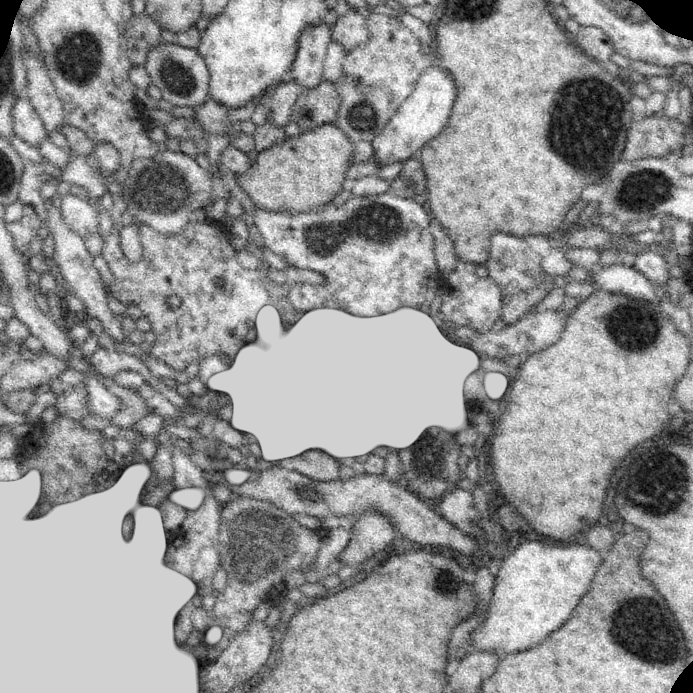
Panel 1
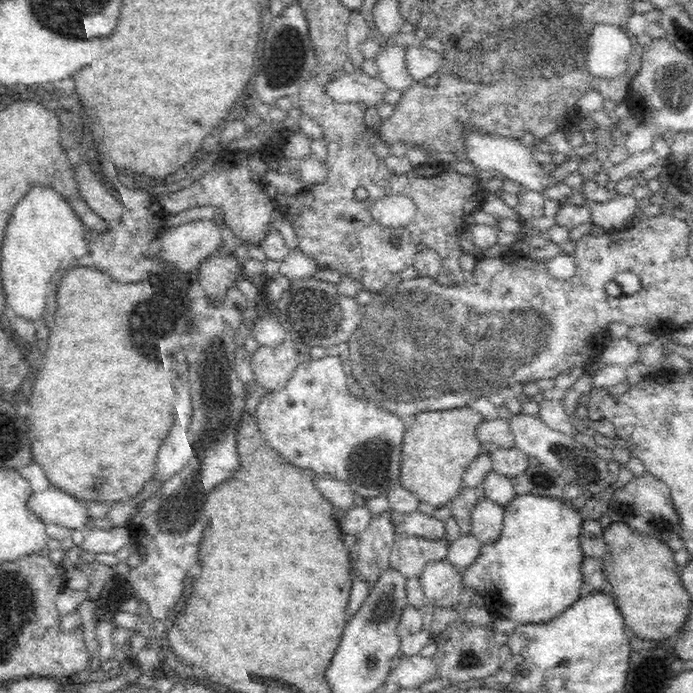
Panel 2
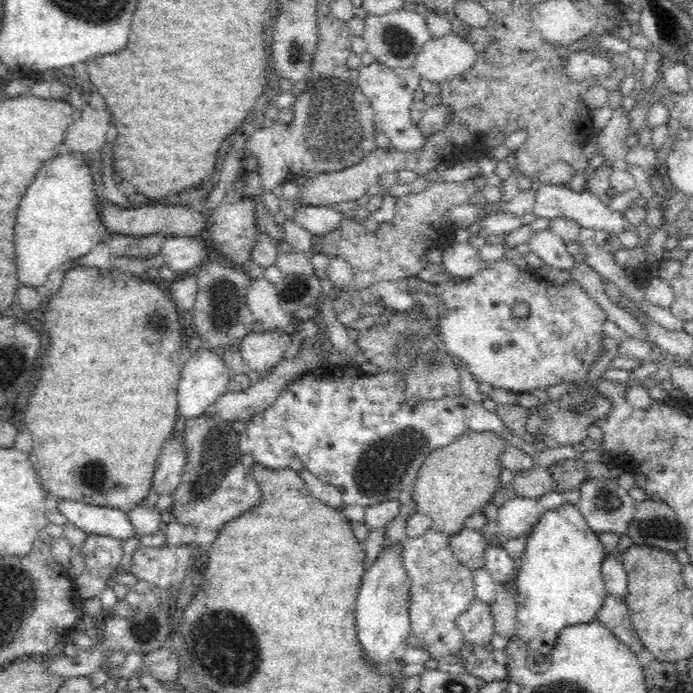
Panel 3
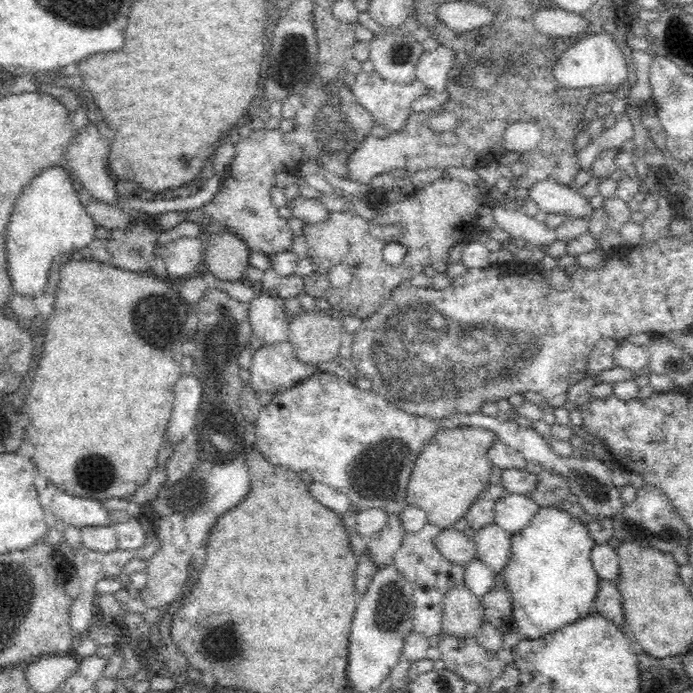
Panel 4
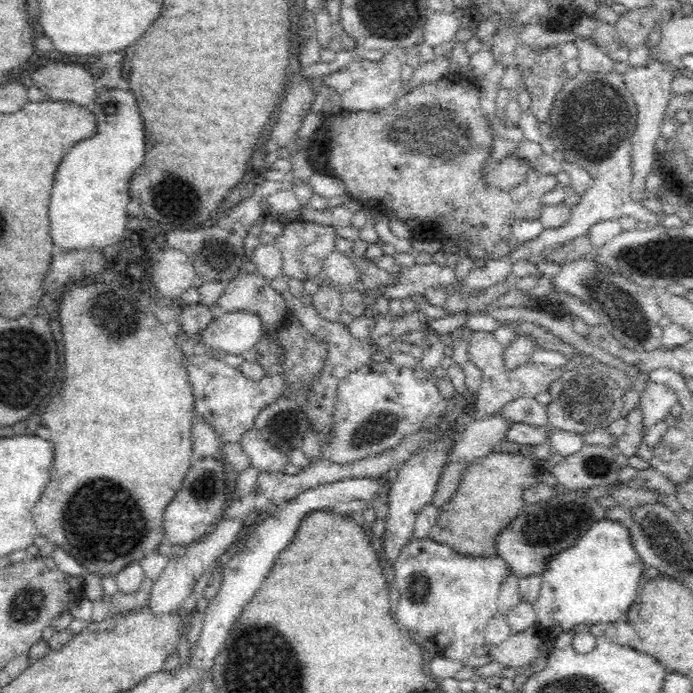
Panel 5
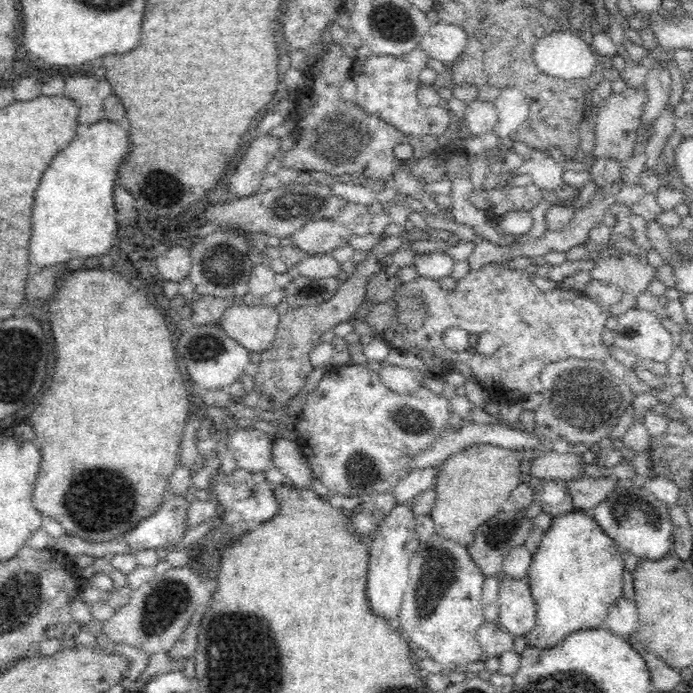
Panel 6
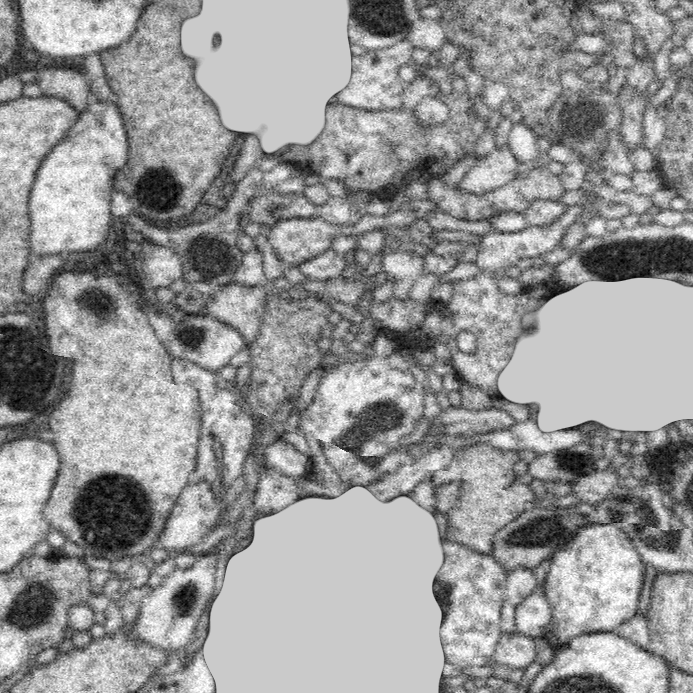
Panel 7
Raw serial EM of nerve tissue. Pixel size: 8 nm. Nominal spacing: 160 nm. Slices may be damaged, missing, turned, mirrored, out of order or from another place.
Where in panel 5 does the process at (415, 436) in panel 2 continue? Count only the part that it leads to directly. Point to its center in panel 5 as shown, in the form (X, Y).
(490, 497)

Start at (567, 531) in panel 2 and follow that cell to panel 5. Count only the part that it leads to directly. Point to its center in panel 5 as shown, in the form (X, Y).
(594, 582)

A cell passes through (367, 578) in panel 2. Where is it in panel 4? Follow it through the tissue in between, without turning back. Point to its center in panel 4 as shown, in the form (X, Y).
(382, 546)

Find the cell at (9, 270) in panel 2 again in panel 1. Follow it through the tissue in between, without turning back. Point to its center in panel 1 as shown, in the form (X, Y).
(533, 592)

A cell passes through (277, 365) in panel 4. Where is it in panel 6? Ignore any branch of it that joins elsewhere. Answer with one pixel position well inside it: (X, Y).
(254, 327)

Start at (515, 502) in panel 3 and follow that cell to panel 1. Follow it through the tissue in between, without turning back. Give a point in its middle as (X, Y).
(280, 104)

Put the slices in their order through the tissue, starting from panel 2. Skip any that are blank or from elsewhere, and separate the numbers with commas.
2, 4, 3, 1, 6, 7, 5

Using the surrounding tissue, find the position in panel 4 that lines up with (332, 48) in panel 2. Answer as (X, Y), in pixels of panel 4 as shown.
(335, 60)

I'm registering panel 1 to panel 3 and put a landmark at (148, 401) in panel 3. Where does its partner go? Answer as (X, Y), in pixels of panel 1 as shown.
(548, 388)

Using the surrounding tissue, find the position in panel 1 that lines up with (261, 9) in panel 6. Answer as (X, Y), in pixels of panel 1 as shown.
(270, 686)

